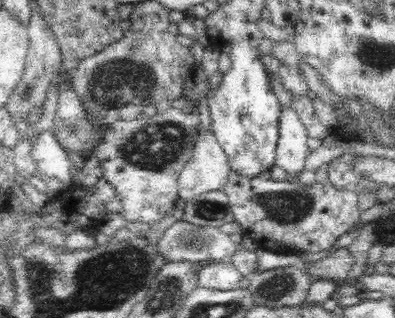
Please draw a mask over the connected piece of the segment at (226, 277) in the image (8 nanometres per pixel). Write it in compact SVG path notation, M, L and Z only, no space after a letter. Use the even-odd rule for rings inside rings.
M220 261L210 263L206 267L198 270L198 285L220 291L230 291L240 288L240 281L243 276L236 270L230 262Z

